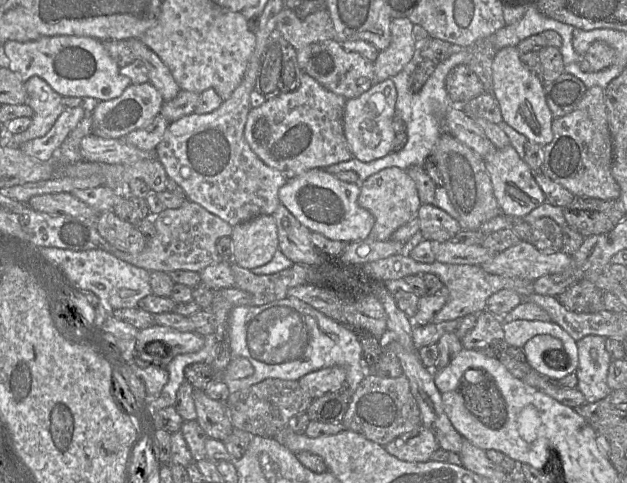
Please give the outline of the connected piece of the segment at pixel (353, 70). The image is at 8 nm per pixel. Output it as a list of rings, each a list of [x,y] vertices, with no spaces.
[[[327,40],[310,45],[310,55],[303,69],[325,89],[353,99],[366,92],[374,84],[374,62],[371,62],[356,52],[347,52],[335,40]]]

